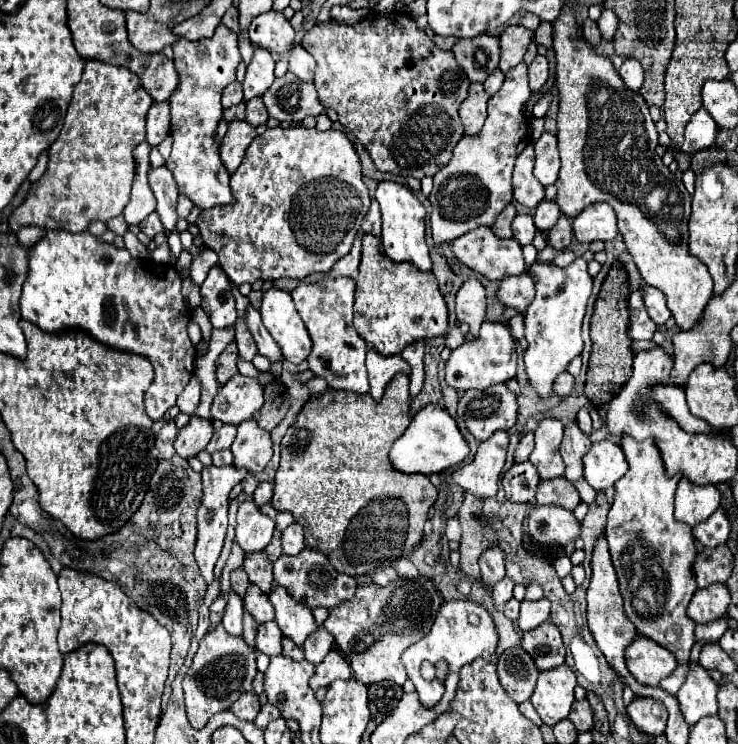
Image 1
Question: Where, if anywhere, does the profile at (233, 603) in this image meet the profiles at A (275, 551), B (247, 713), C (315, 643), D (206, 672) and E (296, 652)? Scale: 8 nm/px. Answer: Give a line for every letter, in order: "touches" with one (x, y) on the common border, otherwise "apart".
A: apart
B: apart
C: apart
D: touches (229, 632)
E: apart

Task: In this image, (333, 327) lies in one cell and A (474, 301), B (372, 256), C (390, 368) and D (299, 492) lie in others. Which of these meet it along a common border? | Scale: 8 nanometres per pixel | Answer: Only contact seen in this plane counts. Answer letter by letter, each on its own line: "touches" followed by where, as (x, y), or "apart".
A: apart
B: touches (352, 318)
C: touches (367, 371)
D: touches (348, 390)

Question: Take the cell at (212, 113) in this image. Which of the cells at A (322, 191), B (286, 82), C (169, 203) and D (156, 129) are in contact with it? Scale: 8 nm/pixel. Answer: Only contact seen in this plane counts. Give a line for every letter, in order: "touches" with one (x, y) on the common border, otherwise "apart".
A: touches (224, 204)
B: apart
C: touches (173, 179)
D: touches (170, 116)

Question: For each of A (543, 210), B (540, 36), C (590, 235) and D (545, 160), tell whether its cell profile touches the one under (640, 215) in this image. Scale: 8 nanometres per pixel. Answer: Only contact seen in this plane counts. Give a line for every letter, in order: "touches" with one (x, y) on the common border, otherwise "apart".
A: touches (558, 206)
B: touches (552, 33)
C: touches (615, 215)
D: touches (559, 159)

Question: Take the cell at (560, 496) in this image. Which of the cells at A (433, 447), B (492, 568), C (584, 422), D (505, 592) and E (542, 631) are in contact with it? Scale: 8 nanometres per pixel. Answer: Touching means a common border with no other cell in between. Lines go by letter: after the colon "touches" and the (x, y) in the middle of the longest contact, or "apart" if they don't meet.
A: apart
B: apart
C: apart
D: apart
E: apart

